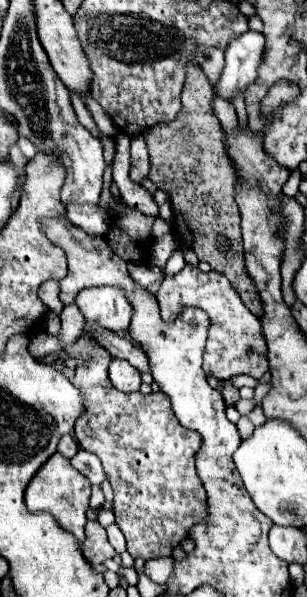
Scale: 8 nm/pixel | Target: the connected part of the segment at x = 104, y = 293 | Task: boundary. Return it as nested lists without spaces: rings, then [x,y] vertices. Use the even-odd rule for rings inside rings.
[[[84,288],[78,292],[74,304],[80,308],[84,318],[98,322],[112,332],[120,332],[130,326],[132,306],[120,288]]]

